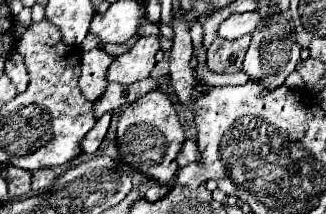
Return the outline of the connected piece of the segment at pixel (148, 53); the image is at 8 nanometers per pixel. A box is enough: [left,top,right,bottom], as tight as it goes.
[107,37,159,85]

